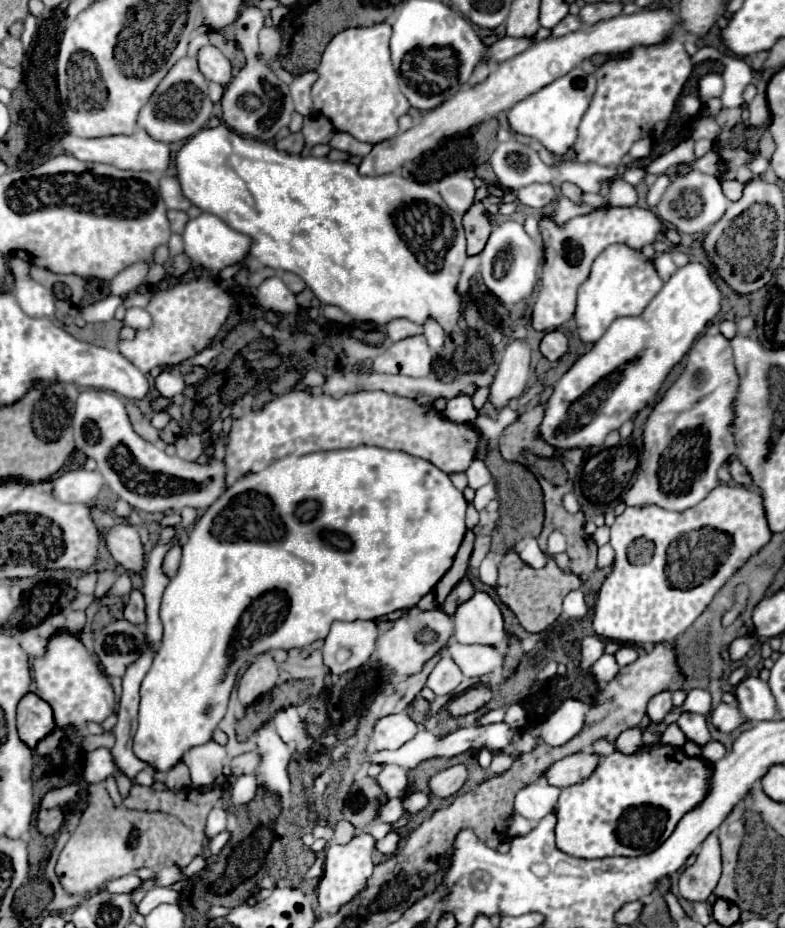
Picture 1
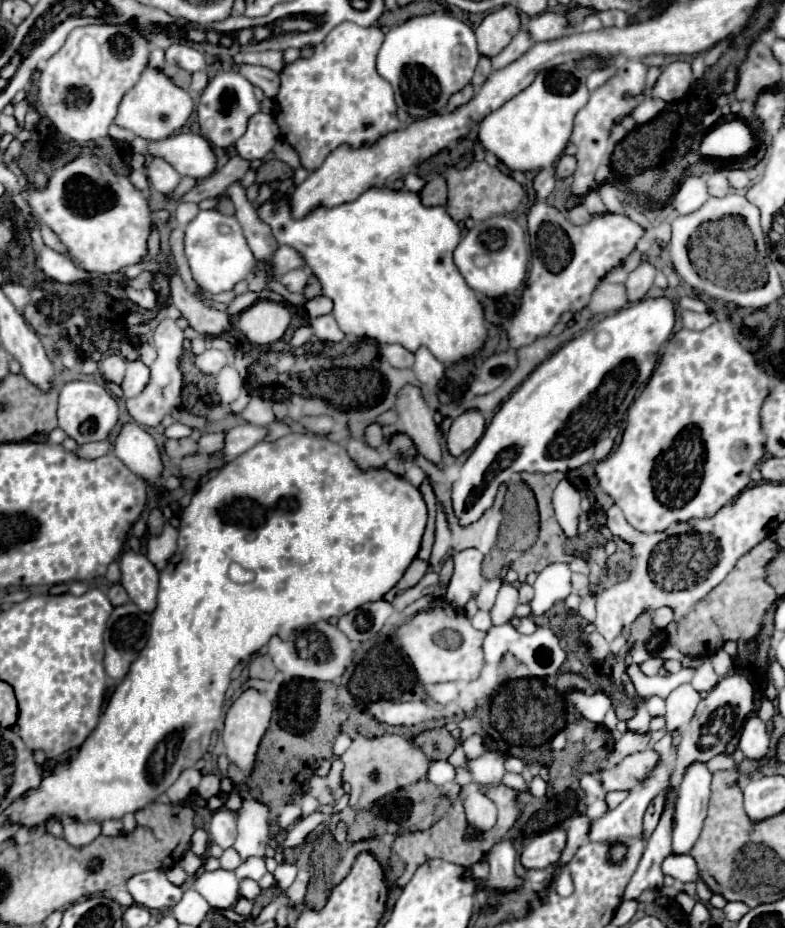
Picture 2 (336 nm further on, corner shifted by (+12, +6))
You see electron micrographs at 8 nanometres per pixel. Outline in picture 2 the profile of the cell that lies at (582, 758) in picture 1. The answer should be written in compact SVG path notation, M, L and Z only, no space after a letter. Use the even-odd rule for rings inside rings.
M653 750L635 752L631 756L625 756L619 764L601 770L601 774L599 774L601 784L607 792L631 790L639 782L639 778L643 778L643 774L651 772L651 766L655 766L657 760L659 760L659 756Z

